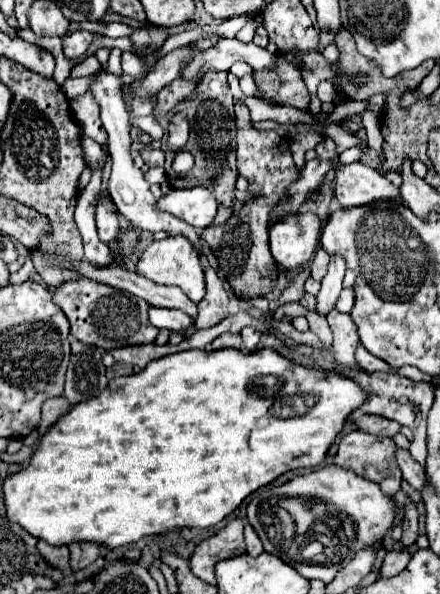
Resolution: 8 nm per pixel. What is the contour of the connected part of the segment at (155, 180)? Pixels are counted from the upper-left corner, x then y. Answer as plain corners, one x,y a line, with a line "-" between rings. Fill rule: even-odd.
163,167
149,169
144,174
144,178
149,181
150,184
162,184
167,180
167,176

